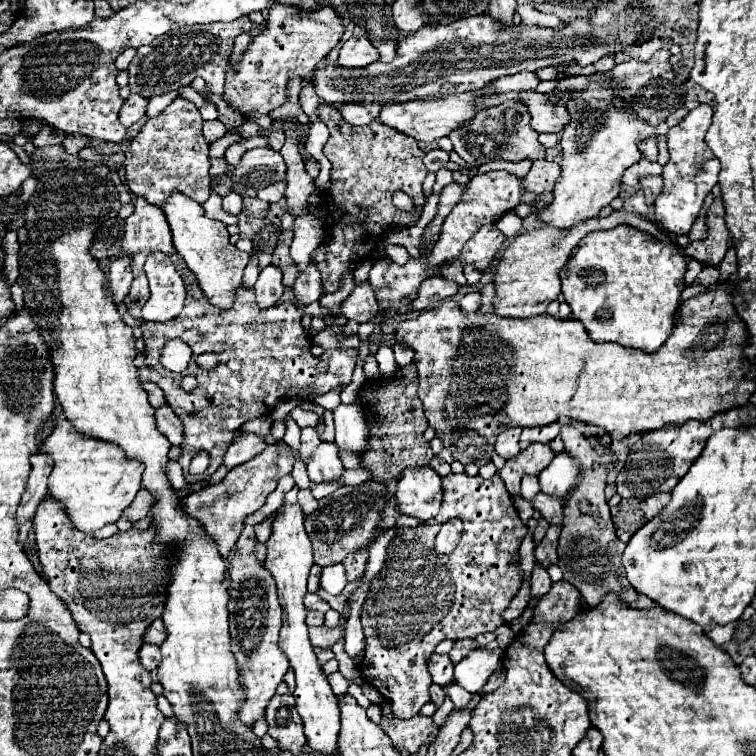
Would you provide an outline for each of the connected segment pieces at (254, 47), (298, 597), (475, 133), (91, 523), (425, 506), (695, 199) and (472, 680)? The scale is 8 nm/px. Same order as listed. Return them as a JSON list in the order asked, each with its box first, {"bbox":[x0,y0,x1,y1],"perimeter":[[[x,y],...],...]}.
[{"bbox":[224,4,344,114],"perimeter":[[[272,4],[268,20],[264,24],[264,30],[252,38],[252,42],[248,44],[248,48],[242,54],[242,60],[232,64],[228,60],[226,64],[226,86],[224,86],[224,102],[238,114],[252,114],[252,112],[260,112],[260,114],[268,114],[270,110],[282,106],[288,100],[286,94],[286,86],[288,80],[292,76],[308,76],[312,74],[312,70],[316,68],[316,64],[328,56],[328,52],[338,44],[338,40],[342,38],[344,26],[340,24],[340,16],[334,12],[334,8],[330,6],[322,6],[318,12],[304,12],[296,6],[284,6],[284,4]]]},{"bbox":[264,504,340,754],"perimeter":[[[298,504],[284,506],[280,514],[274,518],[272,524],[272,536],[266,542],[268,556],[264,566],[272,574],[278,586],[278,600],[282,606],[282,630],[280,630],[280,648],[286,654],[290,666],[296,674],[296,708],[304,722],[304,734],[308,744],[316,752],[332,754],[336,750],[338,730],[340,730],[340,710],[338,710],[338,696],[332,692],[326,674],[320,668],[320,662],[314,654],[314,646],[308,638],[308,626],[306,626],[306,606],[304,606],[304,594],[306,594],[306,580],[312,568],[312,542],[304,530],[304,516]]]},{"bbox":[450,100,544,168],"perimeter":[[[508,100],[500,106],[480,110],[474,116],[474,120],[452,130],[450,140],[458,156],[472,168],[478,168],[490,160],[510,160],[510,162],[520,162],[526,158],[540,160],[544,158],[544,146],[538,142],[538,132],[532,130],[528,122],[530,122],[530,114],[526,106],[520,104],[518,100]]]},{"bbox":[40,418,144,532],"perimeter":[[[66,418],[56,422],[40,452],[54,460],[54,468],[48,478],[48,496],[60,502],[72,526],[80,532],[96,532],[98,528],[116,522],[120,512],[134,500],[136,492],[140,490],[144,466],[140,466],[138,460],[124,458],[124,452],[114,444],[74,432]]]},{"bbox":[396,468,442,522],"perimeter":[[[406,468],[398,478],[396,502],[402,514],[428,522],[440,512],[442,476],[434,468]]]},{"bbox":[656,104,720,234],"perimeter":[[[700,104],[698,108],[690,110],[688,116],[680,124],[670,128],[670,132],[668,132],[670,160],[662,172],[664,190],[656,198],[656,220],[662,222],[664,228],[668,228],[674,234],[688,234],[690,232],[690,226],[694,224],[694,220],[704,204],[706,194],[718,182],[720,164],[718,164],[716,156],[712,154],[712,150],[704,142],[704,136],[710,128],[712,112],[714,110],[710,104]]]},{"bbox":[454,648,504,694],"perimeter":[[[476,648],[454,666],[454,682],[458,682],[470,694],[478,692],[490,674],[502,668],[502,656],[504,652],[500,648],[492,652],[486,648]]]}]

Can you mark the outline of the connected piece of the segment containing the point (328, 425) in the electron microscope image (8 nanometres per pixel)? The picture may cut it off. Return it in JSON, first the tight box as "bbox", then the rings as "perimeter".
{"bbox":[320,410,335,442],"perimeter":[[[325,410],[323,414],[325,429],[323,434],[320,436],[322,441],[334,442],[335,426],[334,418],[331,410]]]}

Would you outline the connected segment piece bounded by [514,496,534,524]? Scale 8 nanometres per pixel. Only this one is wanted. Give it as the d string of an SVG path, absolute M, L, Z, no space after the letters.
M514 496L514 504L516 504L516 510L520 512L520 518L524 520L524 524L526 524L526 520L530 520L532 518L532 512L534 512L534 508L530 506L530 502L526 502L522 496Z

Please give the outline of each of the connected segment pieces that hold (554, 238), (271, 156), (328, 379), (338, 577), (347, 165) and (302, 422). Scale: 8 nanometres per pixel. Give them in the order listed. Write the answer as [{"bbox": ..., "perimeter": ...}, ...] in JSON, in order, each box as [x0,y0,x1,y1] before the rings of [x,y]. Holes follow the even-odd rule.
[{"bbox":[494,212,676,318],"perimeter":[[[612,212],[606,218],[588,218],[578,222],[576,226],[568,228],[568,230],[558,230],[554,226],[544,226],[532,232],[522,232],[518,234],[504,250],[498,266],[496,266],[496,274],[494,274],[494,284],[496,284],[496,298],[494,298],[494,312],[498,316],[510,316],[510,318],[530,318],[530,316],[538,316],[544,314],[548,304],[552,300],[558,298],[560,294],[560,270],[566,266],[570,252],[576,248],[576,244],[588,234],[588,232],[596,232],[596,230],[610,230],[616,228],[618,224],[626,224],[632,228],[638,228],[642,232],[652,234],[654,238],[658,238],[660,242],[664,242],[666,246],[676,246],[664,232],[660,232],[656,228],[654,222],[646,220],[640,214],[634,212]]]},{"bbox":[210,148,286,196],"perimeter":[[[254,148],[248,150],[232,174],[226,172],[224,158],[212,158],[210,176],[222,178],[216,186],[216,192],[224,196],[228,190],[236,190],[240,196],[256,196],[258,188],[264,188],[274,182],[284,182],[286,164],[284,158],[272,148]]]},{"bbox":[122,198,358,484],"perimeter":[[[144,198],[134,200],[134,214],[126,220],[122,250],[128,252],[132,260],[134,276],[140,276],[140,272],[144,272],[144,262],[150,252],[158,250],[168,254],[176,270],[182,274],[182,280],[188,290],[186,306],[180,316],[168,322],[140,322],[142,338],[146,342],[146,352],[144,352],[146,362],[140,368],[140,380],[158,384],[164,390],[168,406],[184,422],[184,444],[178,462],[190,484],[208,480],[220,468],[222,456],[232,444],[232,432],[238,430],[244,422],[268,416],[280,400],[290,400],[296,394],[304,392],[306,388],[310,388],[310,400],[314,400],[316,396],[326,394],[328,390],[346,388],[350,384],[358,350],[326,352],[328,370],[320,374],[320,384],[318,384],[318,370],[316,370],[318,358],[312,356],[310,352],[312,342],[308,332],[300,324],[302,308],[296,302],[282,302],[272,308],[258,308],[254,288],[246,288],[244,284],[240,284],[240,288],[236,290],[234,306],[228,312],[220,312],[220,308],[212,308],[212,304],[208,304],[206,296],[200,292],[200,286],[196,284],[196,276],[192,276],[192,272],[188,272],[188,268],[182,266],[184,260],[180,260],[180,254],[172,244],[172,234],[160,206],[148,204],[144,202]],[[174,338],[180,338],[192,348],[192,362],[188,364],[184,374],[168,372],[160,364],[160,352],[164,344]],[[202,352],[224,352],[214,372],[208,372],[196,364],[196,358]],[[186,374],[194,374],[198,380],[198,386],[192,392],[182,390],[182,378]],[[200,450],[208,450],[212,462],[202,476],[190,476],[188,464],[192,456]]]},{"bbox":[320,564,346,596],"perimeter":[[[332,564],[332,566],[324,566],[322,568],[322,576],[320,576],[320,586],[332,594],[338,596],[344,586],[346,586],[346,572],[344,572],[344,564]]]},{"bbox":[312,104,428,292],"perimeter":[[[320,104],[316,114],[330,130],[330,138],[324,146],[324,156],[332,162],[332,188],[326,192],[326,202],[330,206],[340,206],[344,214],[340,220],[328,224],[326,242],[324,246],[316,248],[312,260],[320,268],[324,292],[336,292],[342,272],[354,268],[356,262],[370,258],[372,250],[379,243],[376,241],[388,231],[388,226],[412,226],[418,220],[416,214],[394,208],[392,194],[396,190],[404,190],[416,200],[416,206],[422,208],[422,204],[426,202],[422,194],[422,182],[428,170],[422,164],[424,150],[410,136],[378,122],[366,126],[352,126],[342,120],[336,108],[326,104]]]},{"bbox":[290,408,318,428],"perimeter":[[[294,408],[292,412],[290,412],[290,416],[296,420],[296,424],[300,426],[300,428],[312,428],[312,426],[316,426],[318,424],[318,414],[314,414],[314,412],[306,412],[306,410],[302,410],[302,408]]]}]

